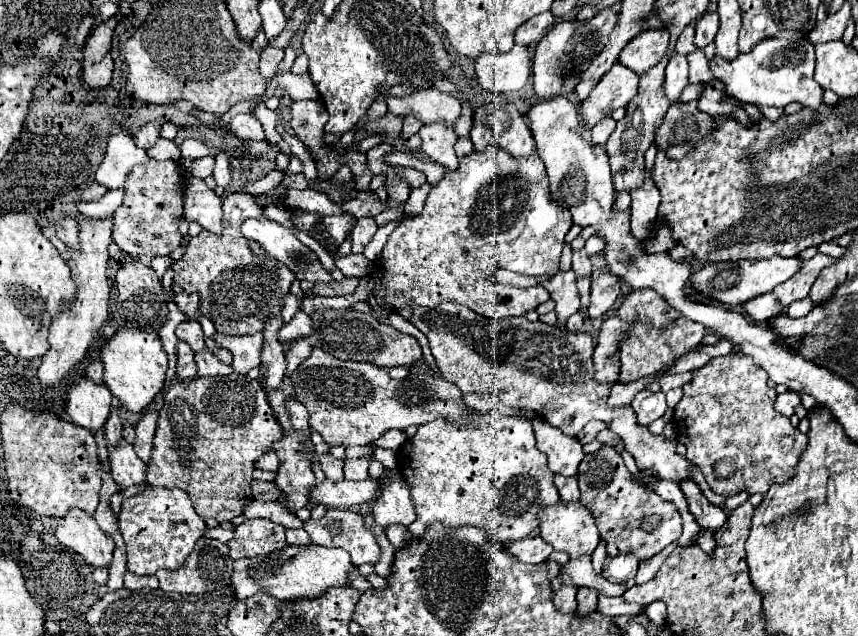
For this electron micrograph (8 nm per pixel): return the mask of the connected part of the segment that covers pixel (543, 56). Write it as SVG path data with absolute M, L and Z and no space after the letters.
M604 8L592 20L586 20L586 22L572 20L572 22L556 24L550 30L550 34L546 34L538 42L538 48L536 48L536 56L534 56L534 90L536 90L536 94L540 98L552 98L564 86L564 72L576 70L578 74L582 74L592 64L592 60L602 50L602 46L608 42L608 34L612 32L612 26L616 26L616 18L618 18L616 12L612 12L610 8Z

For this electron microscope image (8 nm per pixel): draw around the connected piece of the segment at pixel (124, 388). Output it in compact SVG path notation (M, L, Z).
M120 328L100 348L100 358L104 364L104 384L108 386L112 396L116 396L122 406L134 414L142 412L164 386L168 358L162 348L160 336L154 332L144 332L138 328Z

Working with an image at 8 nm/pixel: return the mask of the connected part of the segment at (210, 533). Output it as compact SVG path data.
M206 528L206 534L202 534L202 538L214 538L220 542L228 542L232 538L232 530L224 530L224 528Z

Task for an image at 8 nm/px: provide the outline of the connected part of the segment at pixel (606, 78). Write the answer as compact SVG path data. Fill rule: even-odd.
M620 64L612 66L612 70L600 78L596 88L592 88L588 98L582 100L580 114L584 114L584 122L588 122L588 126L594 126L602 118L610 116L612 110L624 108L636 90L638 76Z

